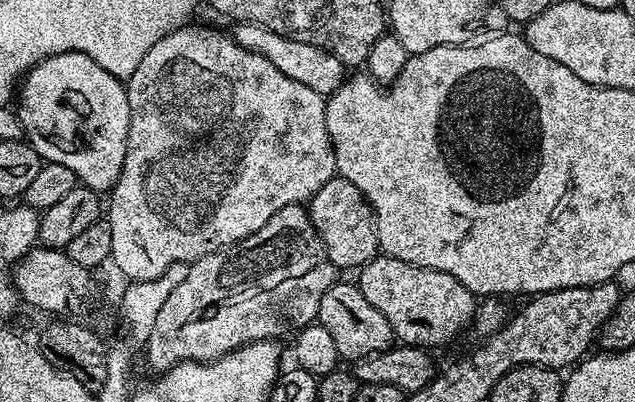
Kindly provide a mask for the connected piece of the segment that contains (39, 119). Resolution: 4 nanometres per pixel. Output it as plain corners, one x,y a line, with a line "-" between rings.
61,52
41,60
35,68
25,73
16,104
17,100
16,111
25,139
38,151
43,161
68,166
68,170
75,172
85,187
92,188
99,194
109,193
113,189
124,166
126,135
130,125
128,94
123,81
108,74
104,66
96,66
88,54

